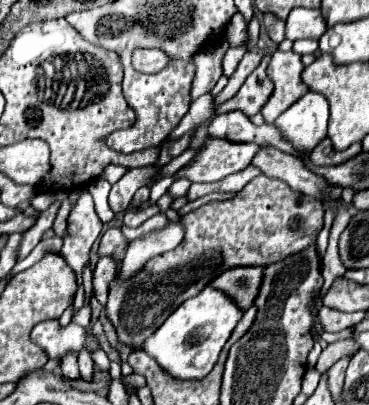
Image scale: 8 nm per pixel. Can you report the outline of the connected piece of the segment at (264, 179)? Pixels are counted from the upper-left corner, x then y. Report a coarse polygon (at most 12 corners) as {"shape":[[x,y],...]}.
{"shape":[[264,174],[184,218],[186,236],[122,280],[114,256],[106,318],[144,340],[220,272],[268,266],[310,246],[314,196]]}

